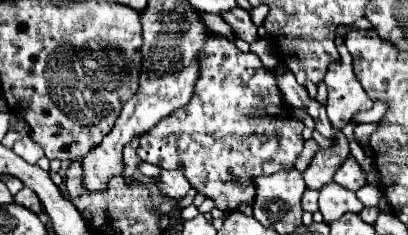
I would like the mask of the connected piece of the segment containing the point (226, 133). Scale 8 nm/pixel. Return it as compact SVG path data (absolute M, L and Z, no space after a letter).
M208 34L208 42L204 42L200 50L200 78L196 80L196 90L188 106L174 110L152 130L144 132L139 138L138 156L148 164L166 170L182 170L190 186L206 198L212 198L216 208L236 212L240 204L252 206L252 198L256 198L256 186L252 178L294 168L294 160L304 146L304 124L296 120L296 116L288 110L292 108L284 102L284 96L276 86L272 70L264 68L256 54L240 52L232 40Z

